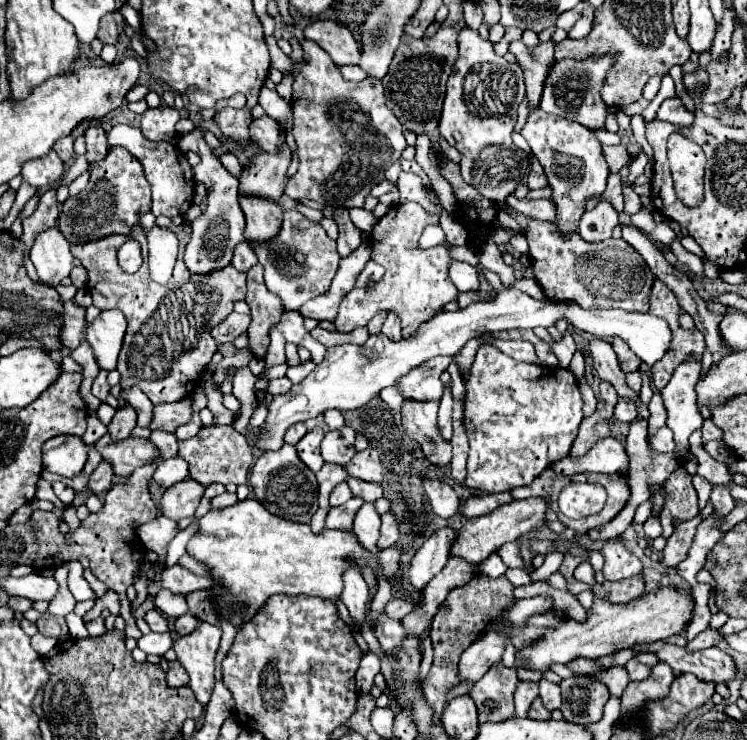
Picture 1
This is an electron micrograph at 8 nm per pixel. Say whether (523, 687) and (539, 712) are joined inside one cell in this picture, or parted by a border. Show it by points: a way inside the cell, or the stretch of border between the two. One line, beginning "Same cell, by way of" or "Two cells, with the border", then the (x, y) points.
Two cells, with the border (527, 717), (527, 713), (530, 709), (530, 706), (532, 705), (534, 700), (536, 700), (536, 698), (539, 697)

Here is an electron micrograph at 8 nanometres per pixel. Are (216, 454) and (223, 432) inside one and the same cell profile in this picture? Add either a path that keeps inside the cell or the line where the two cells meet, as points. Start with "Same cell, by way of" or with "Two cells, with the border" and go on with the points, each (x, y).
Same cell, by way of (222, 443)

